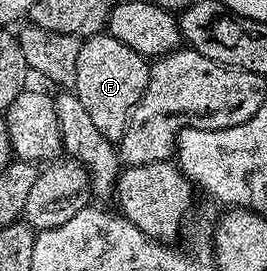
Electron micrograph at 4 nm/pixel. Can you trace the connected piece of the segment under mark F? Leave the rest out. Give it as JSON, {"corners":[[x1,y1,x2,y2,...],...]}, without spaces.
{"corners":[[108,32,92,34,82,41,73,90,83,103,83,109,90,114,92,122,99,127,99,132,103,132,103,136,107,136,114,144,120,143,131,112,145,95,149,67,150,63,139,52,135,52,135,48,127,48,123,40]]}

